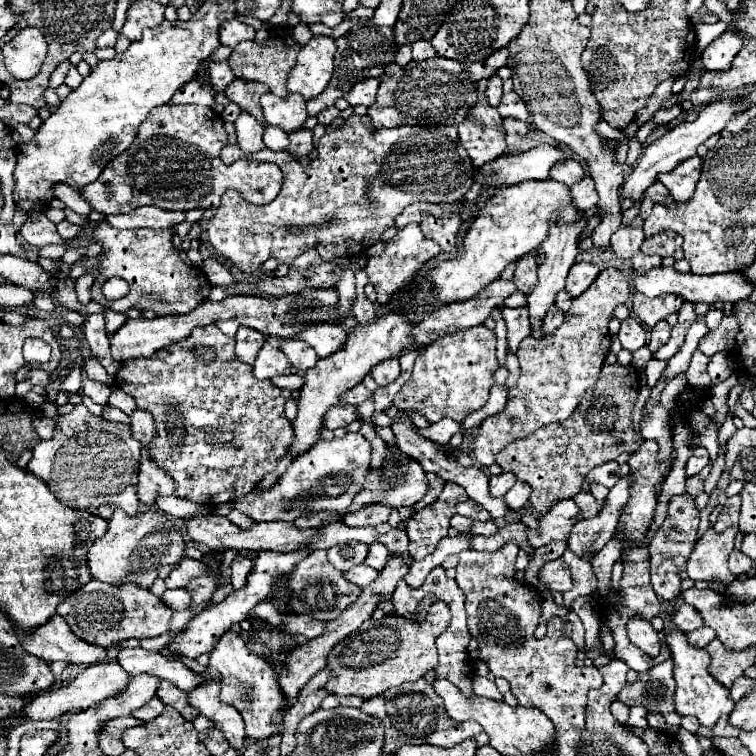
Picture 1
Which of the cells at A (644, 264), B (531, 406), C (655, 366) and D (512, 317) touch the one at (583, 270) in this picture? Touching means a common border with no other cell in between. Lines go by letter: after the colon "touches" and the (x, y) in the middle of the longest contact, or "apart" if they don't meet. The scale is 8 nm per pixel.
A: apart
B: touches (589, 286)
C: apart
D: apart

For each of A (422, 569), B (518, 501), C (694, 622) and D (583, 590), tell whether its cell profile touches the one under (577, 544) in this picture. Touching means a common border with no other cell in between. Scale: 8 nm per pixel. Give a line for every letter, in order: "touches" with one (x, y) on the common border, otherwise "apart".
A: apart
B: apart
C: apart
D: touches (573, 552)

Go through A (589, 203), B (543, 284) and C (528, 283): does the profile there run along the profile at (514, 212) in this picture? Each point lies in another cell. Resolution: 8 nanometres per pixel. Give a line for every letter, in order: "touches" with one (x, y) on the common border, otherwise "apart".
A: touches (573, 201)
B: touches (557, 223)
C: touches (525, 254)

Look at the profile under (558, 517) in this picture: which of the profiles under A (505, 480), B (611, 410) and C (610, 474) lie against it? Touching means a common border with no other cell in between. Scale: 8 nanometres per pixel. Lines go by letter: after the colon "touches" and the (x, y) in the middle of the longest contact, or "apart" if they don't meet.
A: apart
B: touches (555, 501)
C: apart

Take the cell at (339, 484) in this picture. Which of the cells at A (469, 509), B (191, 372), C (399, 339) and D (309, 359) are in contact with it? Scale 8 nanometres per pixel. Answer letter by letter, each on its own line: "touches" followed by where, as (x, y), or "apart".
A: apart
B: touches (242, 495)
C: touches (308, 450)
D: apart

